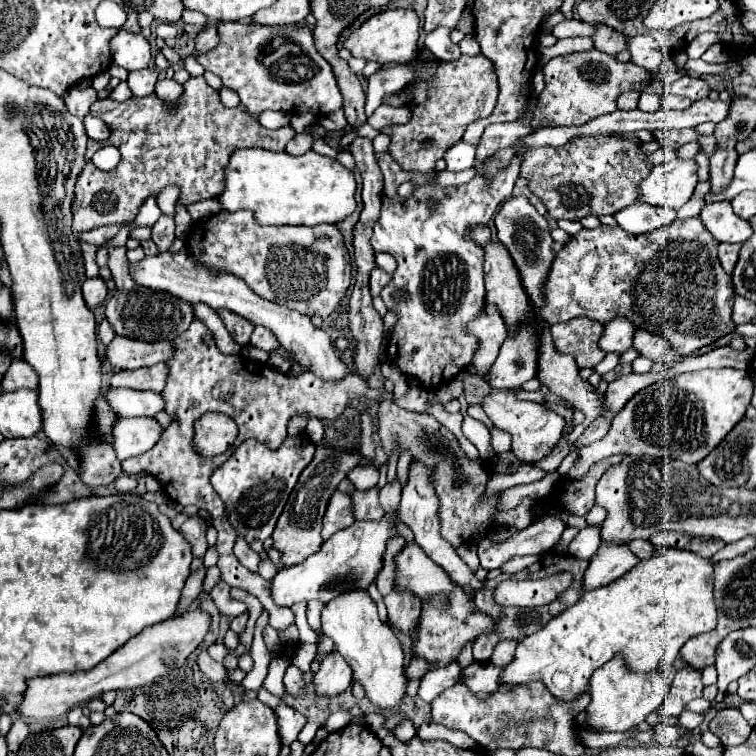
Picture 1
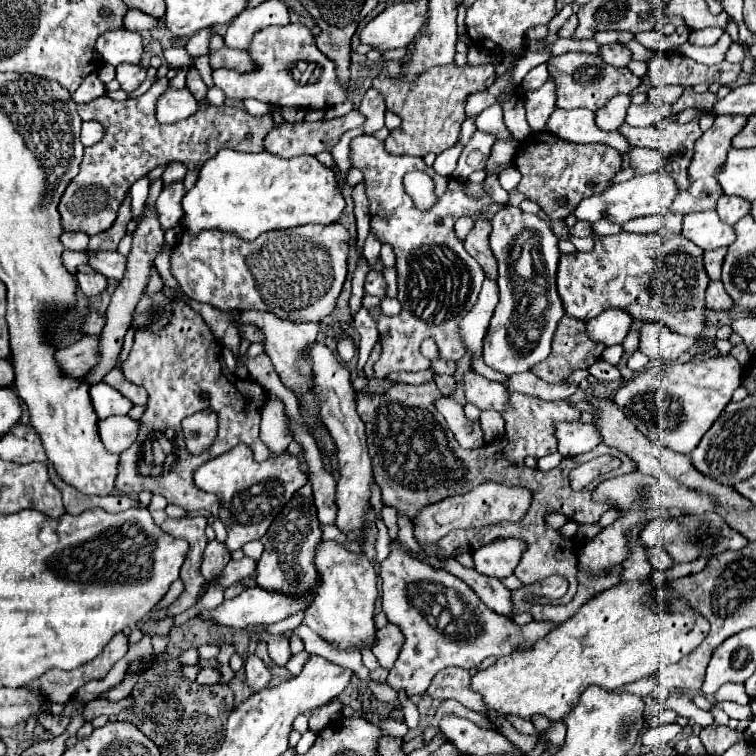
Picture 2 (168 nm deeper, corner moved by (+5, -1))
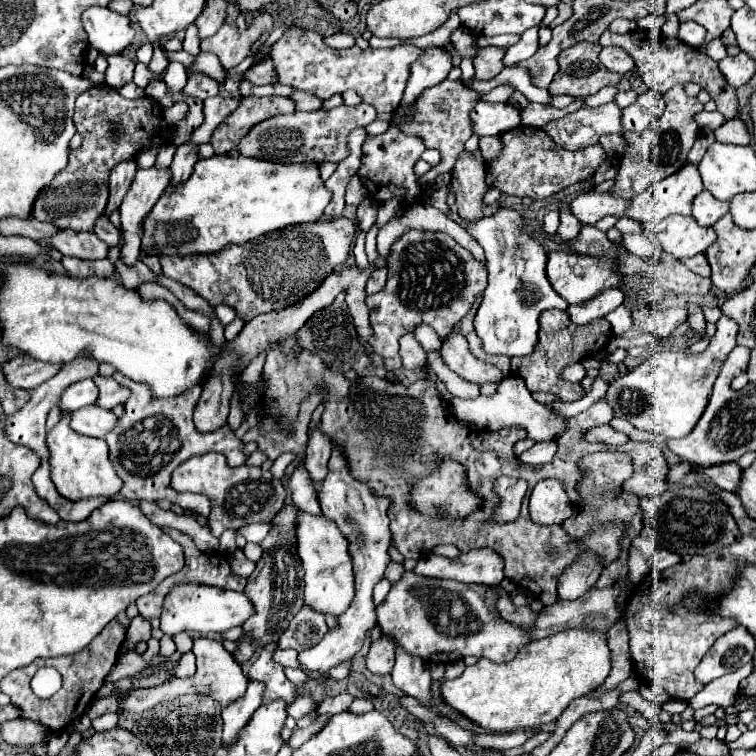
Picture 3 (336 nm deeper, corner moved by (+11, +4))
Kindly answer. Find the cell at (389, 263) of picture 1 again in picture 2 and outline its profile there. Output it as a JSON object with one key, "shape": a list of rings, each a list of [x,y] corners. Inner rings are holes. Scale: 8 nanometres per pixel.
{"shape":[[[370,231],[370,235],[368,235],[368,239],[366,239],[364,255],[366,255],[366,259],[368,259],[370,265],[376,265],[378,259],[380,259],[380,243],[378,243],[378,239],[372,235],[372,231]]]}

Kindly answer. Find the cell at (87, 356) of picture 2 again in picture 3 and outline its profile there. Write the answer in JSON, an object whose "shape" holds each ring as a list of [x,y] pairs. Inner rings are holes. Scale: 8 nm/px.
{"shape":[[[16,356],[2,366],[4,378],[12,388],[32,390],[50,380],[60,370],[60,364],[44,364],[30,356]]]}

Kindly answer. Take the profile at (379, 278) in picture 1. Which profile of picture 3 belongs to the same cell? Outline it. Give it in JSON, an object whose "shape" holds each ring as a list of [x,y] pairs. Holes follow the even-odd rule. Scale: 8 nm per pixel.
{"shape":[[[378,268],[378,270],[374,270],[372,276],[370,276],[370,280],[368,280],[368,284],[366,284],[366,292],[368,292],[368,294],[374,294],[374,292],[382,290],[384,284],[386,284],[386,268]]]}

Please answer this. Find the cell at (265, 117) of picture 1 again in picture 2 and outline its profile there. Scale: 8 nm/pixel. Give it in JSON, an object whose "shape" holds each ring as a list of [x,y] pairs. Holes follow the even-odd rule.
{"shape":[[[246,99],[246,101],[244,101],[244,107],[246,107],[252,115],[274,115],[272,105],[260,103],[260,101],[256,101],[256,99]]]}

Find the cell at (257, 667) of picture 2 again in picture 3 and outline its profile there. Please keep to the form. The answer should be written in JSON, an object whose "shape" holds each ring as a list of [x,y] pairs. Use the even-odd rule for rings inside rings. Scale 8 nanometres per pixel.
{"shape":[[[250,682],[246,694],[242,696],[242,700],[238,700],[234,706],[226,706],[222,710],[222,720],[224,720],[224,732],[222,732],[222,746],[232,746],[238,740],[240,730],[250,722],[252,714],[258,710],[260,706],[260,694],[262,694],[264,686],[262,682]]]}

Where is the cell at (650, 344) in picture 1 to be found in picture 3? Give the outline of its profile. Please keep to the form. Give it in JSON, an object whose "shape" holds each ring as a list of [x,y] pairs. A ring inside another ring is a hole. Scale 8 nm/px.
{"shape":[[[662,308],[650,316],[652,320],[646,322],[646,330],[656,338],[666,338],[676,326],[684,324],[688,318],[686,308]]]}

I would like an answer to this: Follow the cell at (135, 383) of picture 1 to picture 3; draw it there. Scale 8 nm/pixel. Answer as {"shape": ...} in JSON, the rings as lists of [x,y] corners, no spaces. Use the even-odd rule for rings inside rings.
{"shape":[[[94,376],[94,382],[98,386],[98,400],[96,406],[100,408],[114,408],[116,404],[124,404],[126,398],[130,396],[130,390],[126,390],[124,386],[120,386],[118,382],[114,382],[114,378],[102,378],[102,376]]]}

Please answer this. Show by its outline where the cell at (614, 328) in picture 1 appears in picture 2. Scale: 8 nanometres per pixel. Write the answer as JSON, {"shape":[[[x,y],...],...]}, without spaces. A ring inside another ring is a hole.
{"shape":[[[608,309],[608,311],[602,311],[596,319],[590,319],[586,323],[586,333],[596,343],[604,343],[606,347],[610,347],[626,339],[630,325],[632,325],[632,317],[626,311]]]}

